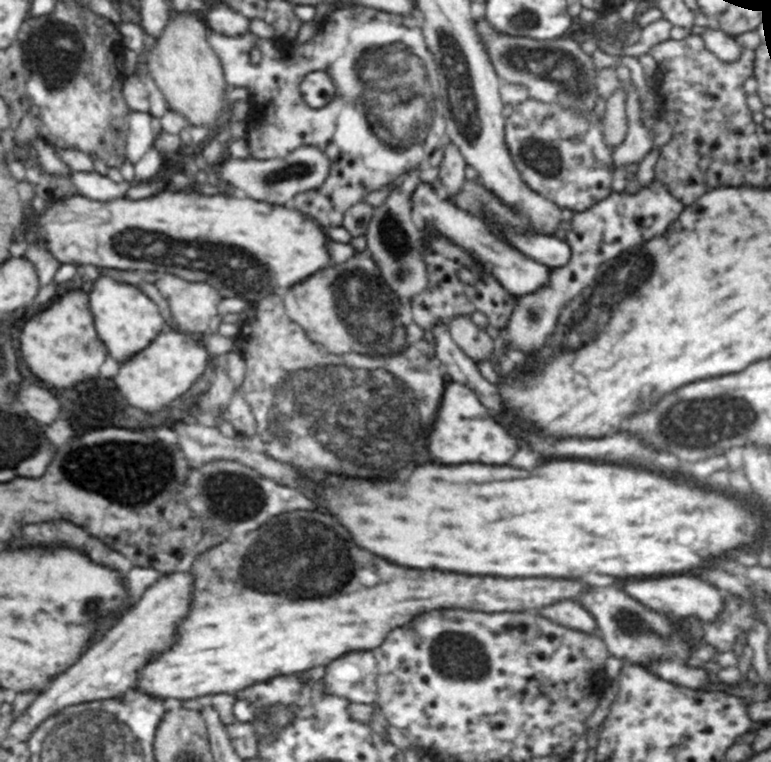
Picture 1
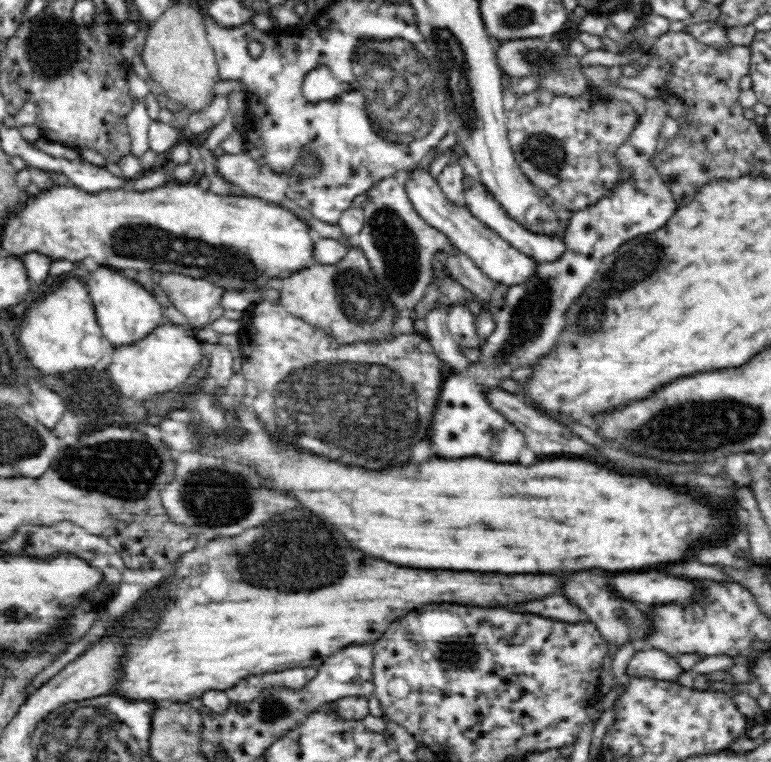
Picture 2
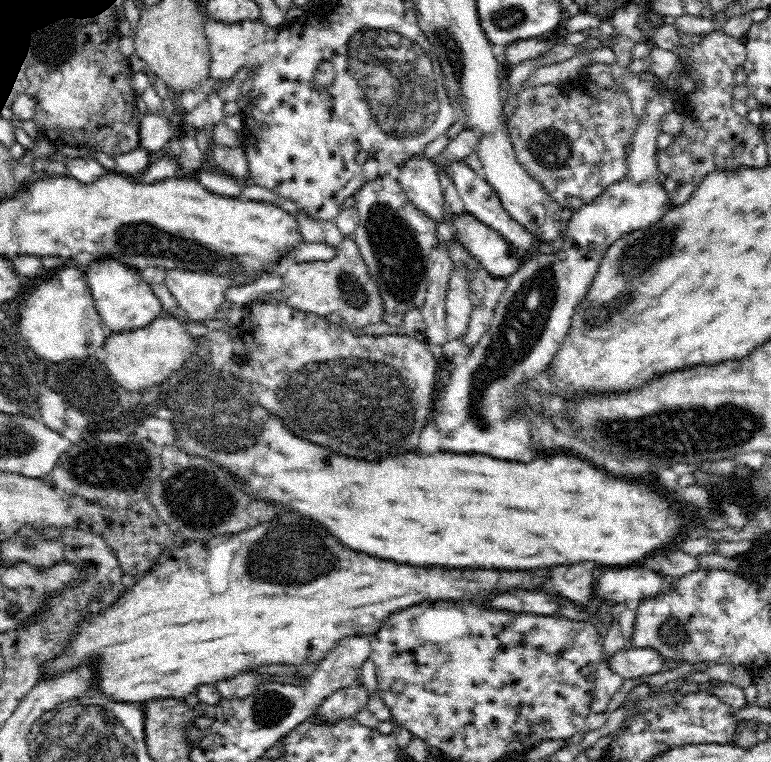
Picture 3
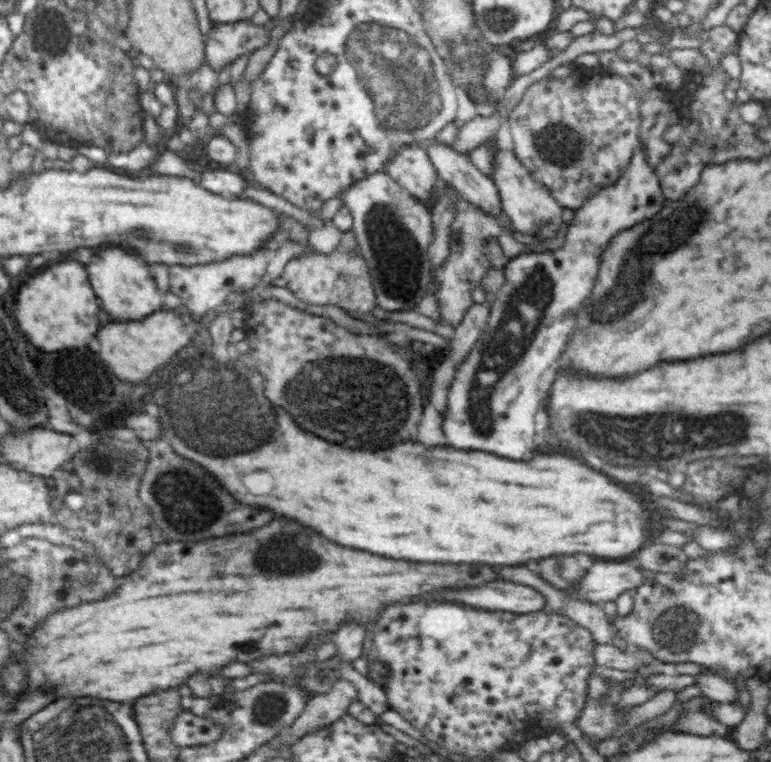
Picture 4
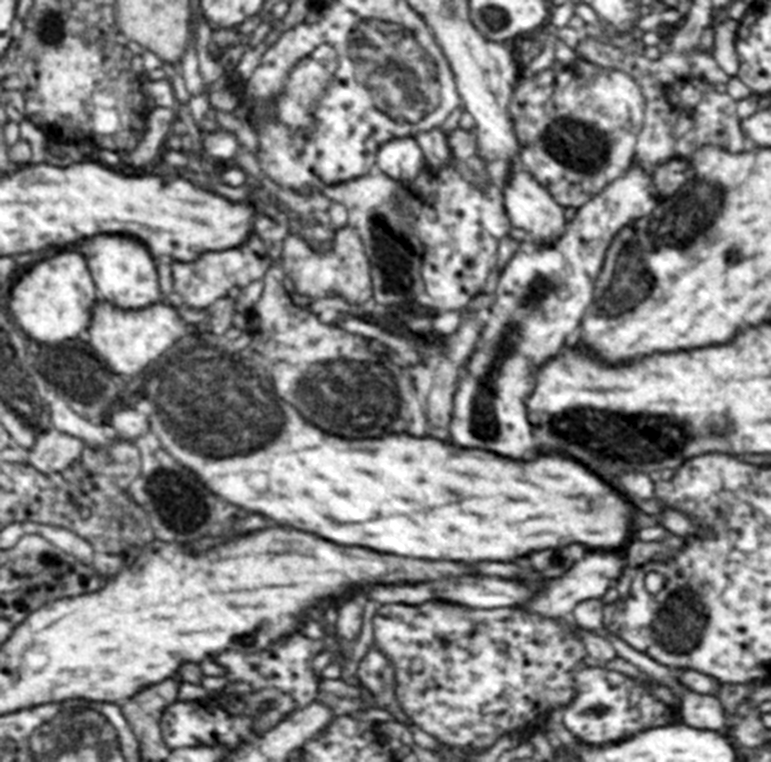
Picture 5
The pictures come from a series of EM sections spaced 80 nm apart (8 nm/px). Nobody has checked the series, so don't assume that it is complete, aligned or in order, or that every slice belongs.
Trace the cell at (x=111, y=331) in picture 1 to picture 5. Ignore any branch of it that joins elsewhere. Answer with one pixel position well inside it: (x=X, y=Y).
(x=126, y=275)

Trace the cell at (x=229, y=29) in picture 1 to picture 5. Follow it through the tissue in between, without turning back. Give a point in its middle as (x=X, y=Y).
(x=225, y=6)

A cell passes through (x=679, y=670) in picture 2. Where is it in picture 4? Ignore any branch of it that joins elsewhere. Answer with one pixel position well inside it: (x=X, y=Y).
(x=607, y=656)

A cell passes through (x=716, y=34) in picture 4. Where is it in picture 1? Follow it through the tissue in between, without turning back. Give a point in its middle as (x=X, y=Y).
(x=715, y=143)

